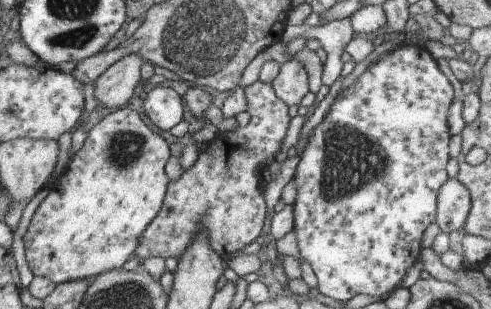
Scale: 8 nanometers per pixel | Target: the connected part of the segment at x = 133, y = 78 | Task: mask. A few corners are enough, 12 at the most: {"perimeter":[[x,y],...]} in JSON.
{"perimeter":[[125,55],[97,77],[97,105],[125,104],[140,80],[139,55]]}

